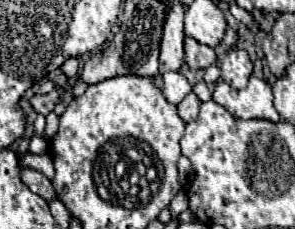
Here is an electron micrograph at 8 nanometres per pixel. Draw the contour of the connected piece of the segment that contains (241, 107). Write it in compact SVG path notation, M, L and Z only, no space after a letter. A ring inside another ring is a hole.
M251 77L245 89L233 89L223 79L217 81L217 87L213 91L213 99L219 105L225 105L229 113L233 113L239 119L269 119L279 121L279 113L273 107L273 91L267 85L267 81Z

